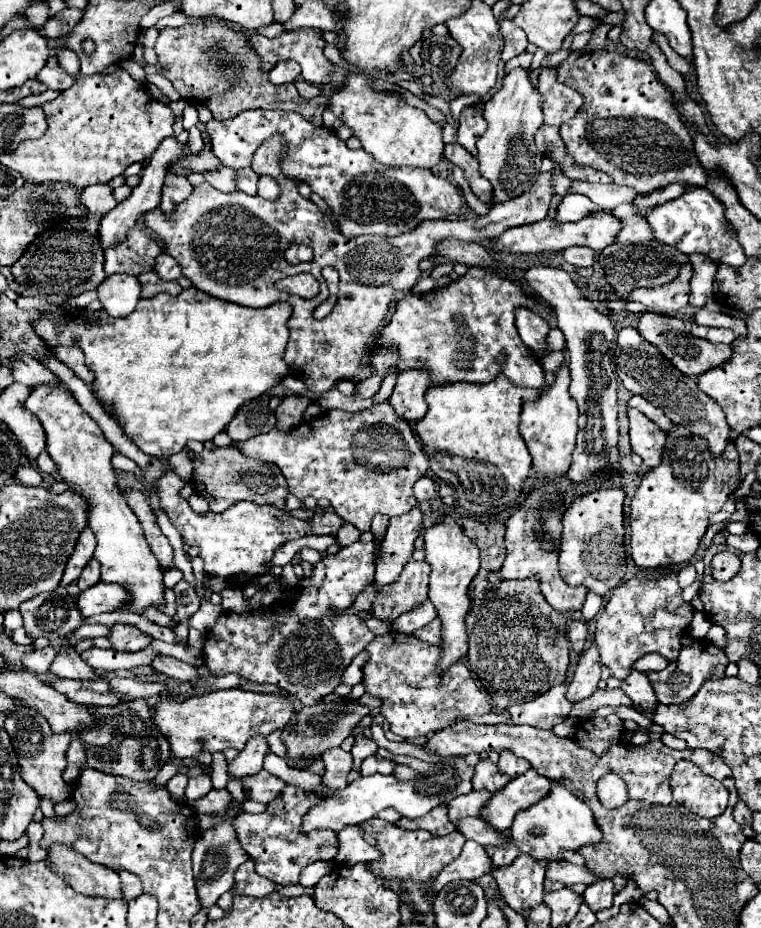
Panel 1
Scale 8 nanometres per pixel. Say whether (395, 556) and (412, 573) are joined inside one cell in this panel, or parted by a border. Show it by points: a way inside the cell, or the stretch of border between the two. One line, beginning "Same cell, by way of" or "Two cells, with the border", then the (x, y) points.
Two cells, with the border (378, 592), (386, 585), (393, 583), (400, 576), (404, 565), (408, 564), (408, 561), (412, 558)

